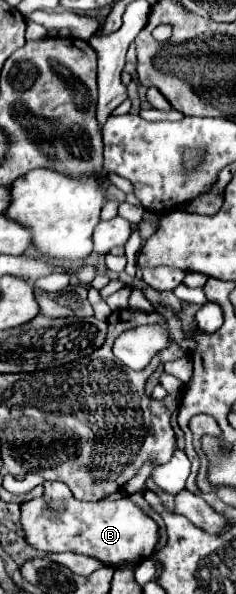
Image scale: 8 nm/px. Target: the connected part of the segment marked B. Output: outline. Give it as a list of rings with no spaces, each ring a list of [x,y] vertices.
[[[45,481],[41,497],[21,503],[21,529],[27,545],[45,553],[81,553],[111,567],[121,563],[139,565],[155,553],[159,543],[159,525],[133,501],[121,497],[117,501],[101,499],[87,503],[71,497],[67,485],[59,481]]]

